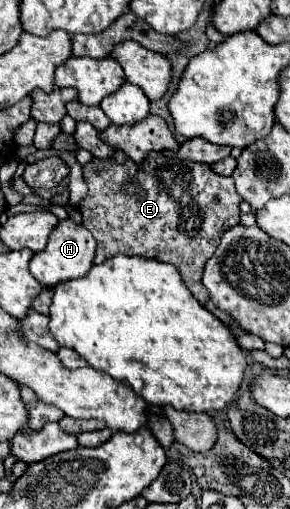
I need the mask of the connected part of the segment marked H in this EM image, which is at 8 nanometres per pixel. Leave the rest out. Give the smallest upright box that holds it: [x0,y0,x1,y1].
[30,219,96,285]

